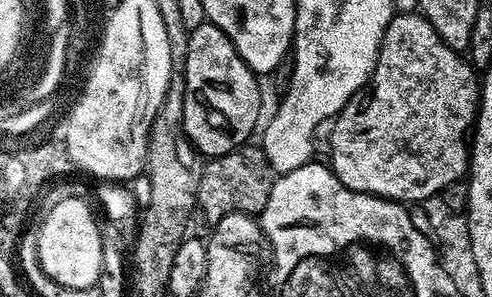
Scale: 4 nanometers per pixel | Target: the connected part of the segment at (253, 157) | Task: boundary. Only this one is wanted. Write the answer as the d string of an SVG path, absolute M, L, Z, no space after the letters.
M242 146L234 152L214 156L202 167L201 181L197 191L197 208L210 220L210 225L215 226L223 218L227 218L227 214L236 212L246 212L248 216L256 217L267 206L267 198L271 198L275 173L271 162L265 156L265 149L260 146L249 147Z

